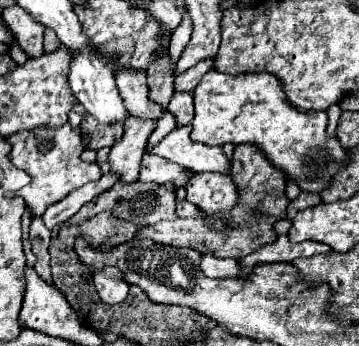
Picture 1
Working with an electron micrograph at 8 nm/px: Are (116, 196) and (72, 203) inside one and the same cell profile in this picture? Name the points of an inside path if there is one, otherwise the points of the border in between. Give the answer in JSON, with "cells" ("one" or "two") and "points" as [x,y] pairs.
{"cells":"two","points":[[50,229],[67,222],[74,214],[80,211],[82,206],[88,205],[88,202],[96,201],[100,194],[109,190],[117,181]]}

